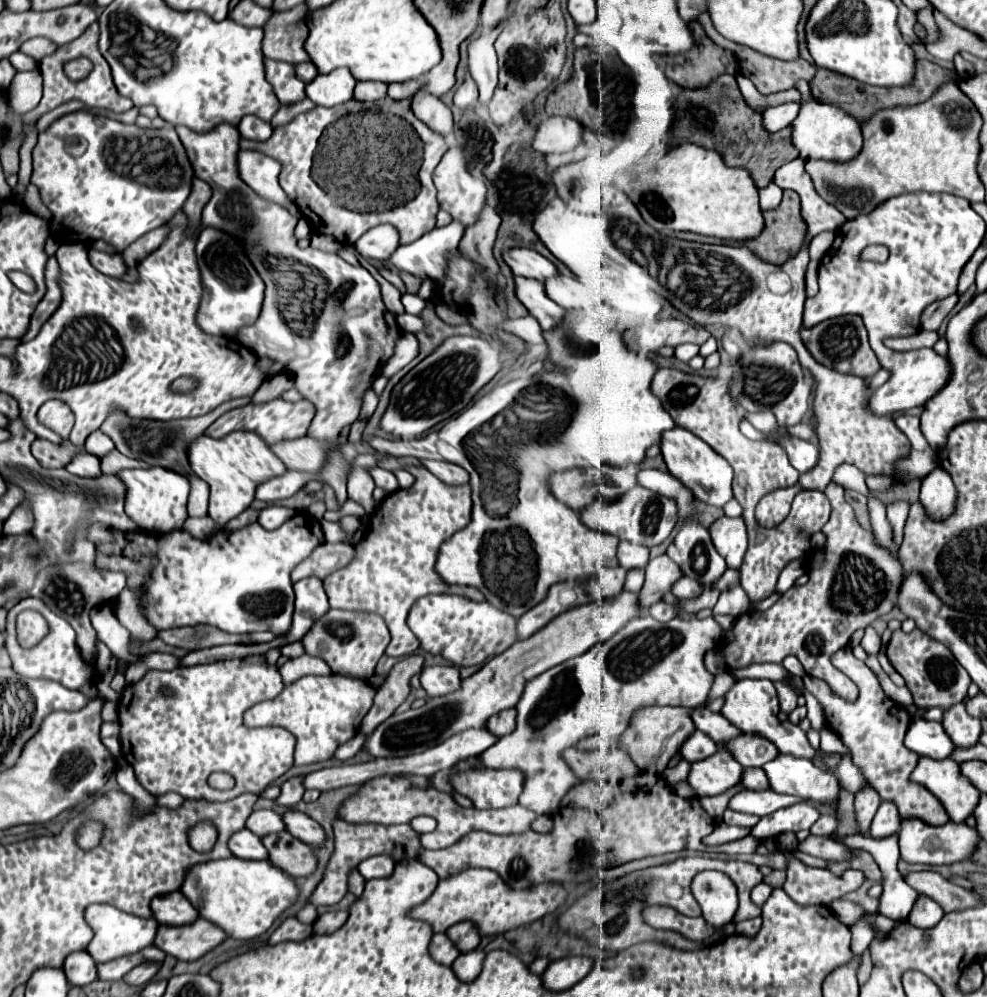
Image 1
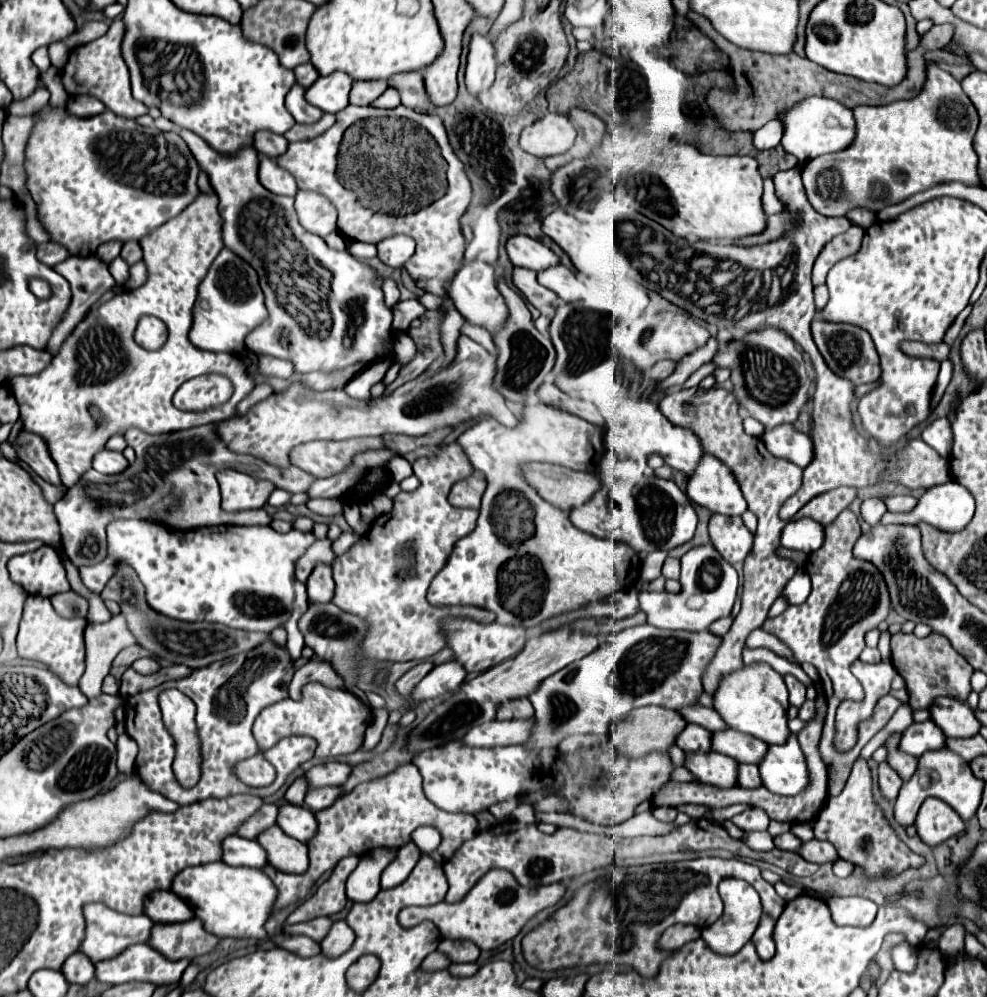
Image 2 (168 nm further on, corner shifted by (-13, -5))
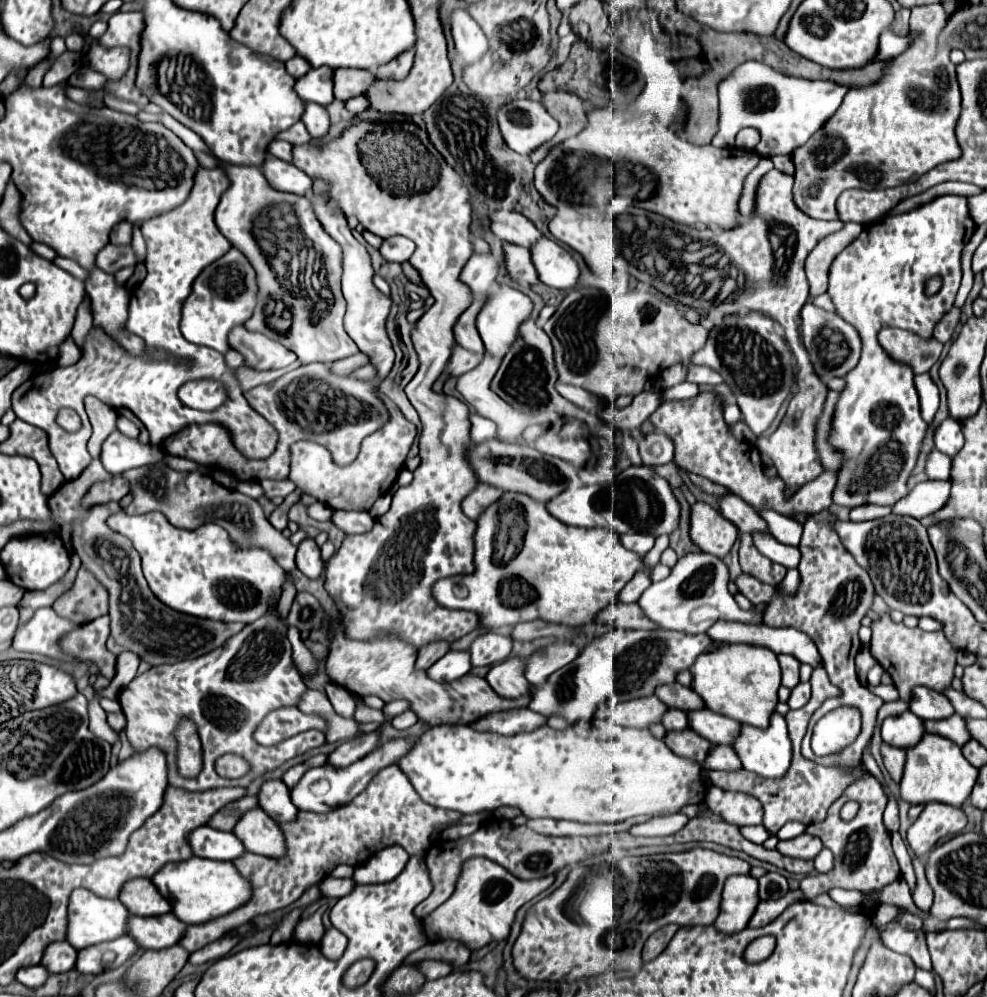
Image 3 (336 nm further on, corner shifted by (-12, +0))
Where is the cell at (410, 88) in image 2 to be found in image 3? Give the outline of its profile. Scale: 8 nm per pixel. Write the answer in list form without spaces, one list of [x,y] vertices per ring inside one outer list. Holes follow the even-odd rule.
[[[410,49],[410,51],[404,51],[398,59],[386,63],[384,67],[378,67],[376,77],[378,77],[378,79],[394,79],[394,81],[402,81],[402,79],[406,79],[406,75],[410,73],[412,65],[414,65],[414,51]]]

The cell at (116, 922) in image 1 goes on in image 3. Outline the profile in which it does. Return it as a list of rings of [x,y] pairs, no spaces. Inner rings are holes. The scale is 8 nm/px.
[[[76,889],[70,895],[68,913],[70,913],[68,941],[78,951],[86,949],[90,945],[98,945],[98,943],[104,943],[104,941],[114,941],[114,939],[126,935],[128,919],[130,919],[130,911],[120,901],[98,897],[92,891],[88,891],[88,889]]]

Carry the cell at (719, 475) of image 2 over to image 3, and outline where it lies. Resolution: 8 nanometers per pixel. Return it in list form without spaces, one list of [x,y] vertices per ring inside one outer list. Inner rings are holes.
[[[732,493],[722,495],[718,497],[718,505],[720,505],[722,515],[738,525],[740,533],[768,531],[766,521],[760,515],[756,515],[756,511],[750,505],[746,505],[738,495],[732,495]]]

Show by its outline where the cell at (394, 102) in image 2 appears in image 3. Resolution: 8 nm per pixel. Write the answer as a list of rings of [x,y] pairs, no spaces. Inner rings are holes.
[[[356,97],[356,99],[352,99],[352,101],[348,99],[348,101],[346,101],[346,109],[350,109],[354,115],[360,115],[362,111],[368,109],[366,103],[370,103],[368,97]]]

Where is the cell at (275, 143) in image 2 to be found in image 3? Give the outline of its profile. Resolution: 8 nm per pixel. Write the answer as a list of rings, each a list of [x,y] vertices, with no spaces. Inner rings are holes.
[[[274,139],[270,145],[268,145],[268,153],[282,159],[282,161],[290,161],[292,159],[292,145],[286,143],[286,141],[280,141],[280,139]]]

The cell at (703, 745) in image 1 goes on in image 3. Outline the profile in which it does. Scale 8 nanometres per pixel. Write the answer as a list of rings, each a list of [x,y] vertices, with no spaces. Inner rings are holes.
[[[668,709],[668,713],[662,719],[662,725],[666,727],[666,731],[684,731],[688,729],[688,715],[684,711],[678,709]]]

